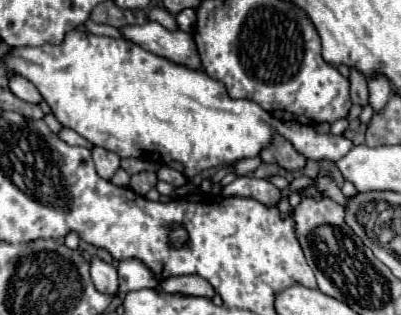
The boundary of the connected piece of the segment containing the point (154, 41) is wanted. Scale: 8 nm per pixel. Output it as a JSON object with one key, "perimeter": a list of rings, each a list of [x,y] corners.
{"perimeter":[[[150,20],[142,26],[136,26],[136,24],[122,26],[122,28],[118,28],[118,32],[122,34],[122,38],[142,46],[144,50],[148,50],[152,54],[158,54],[172,62],[184,64],[188,68],[196,68],[196,70],[202,68],[192,36],[182,30],[170,32],[164,26],[160,26],[158,22]]]}

